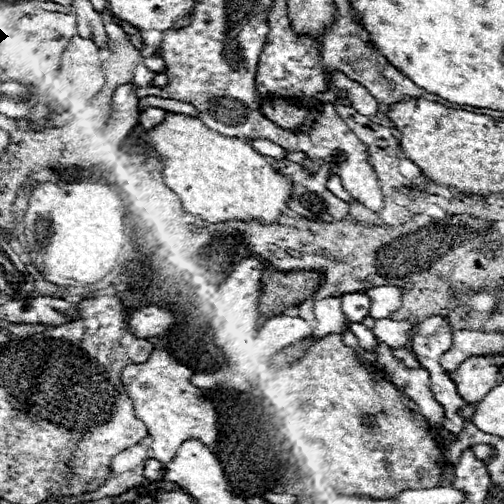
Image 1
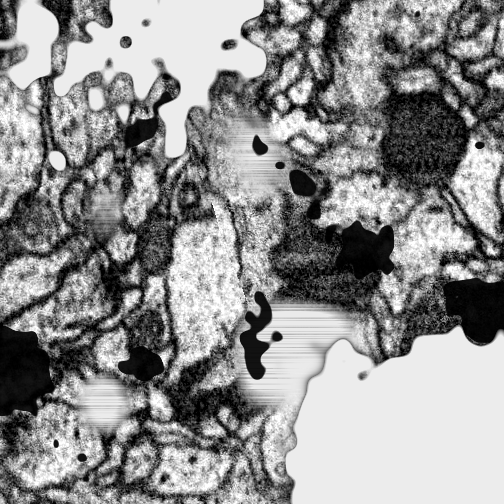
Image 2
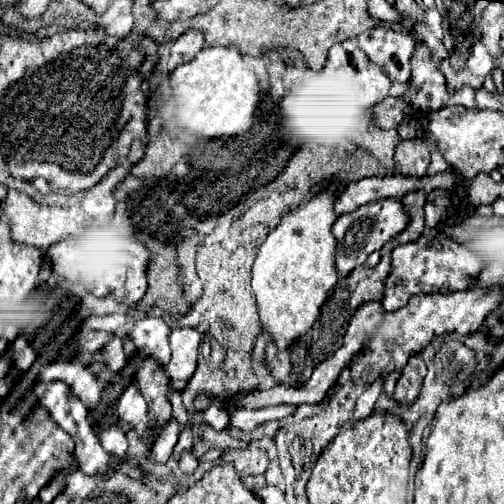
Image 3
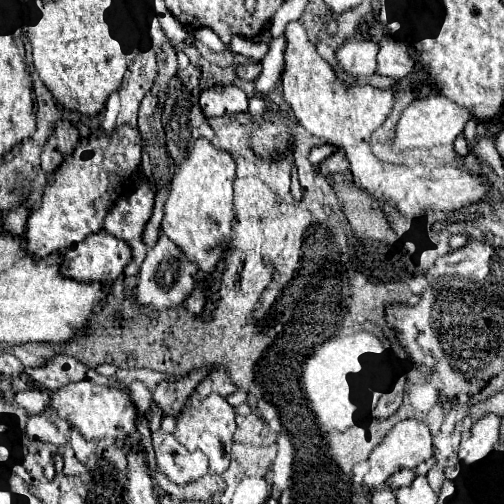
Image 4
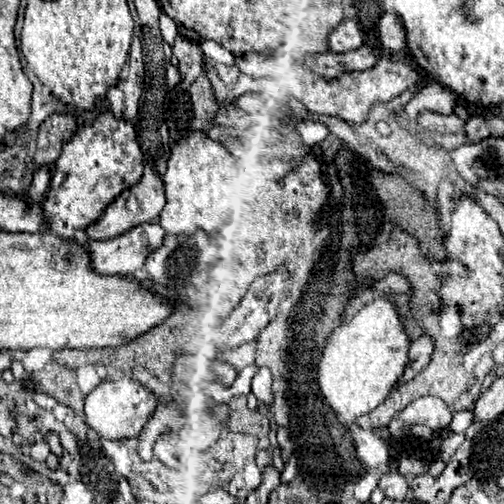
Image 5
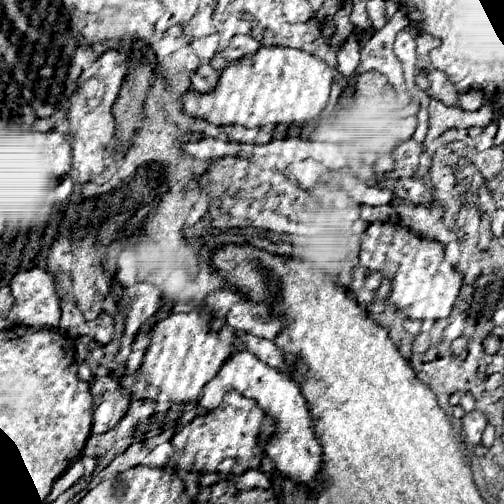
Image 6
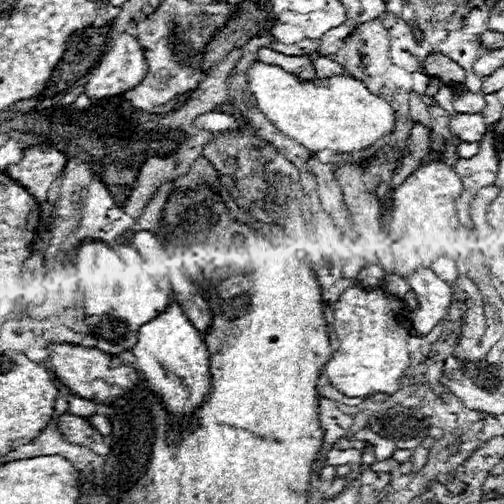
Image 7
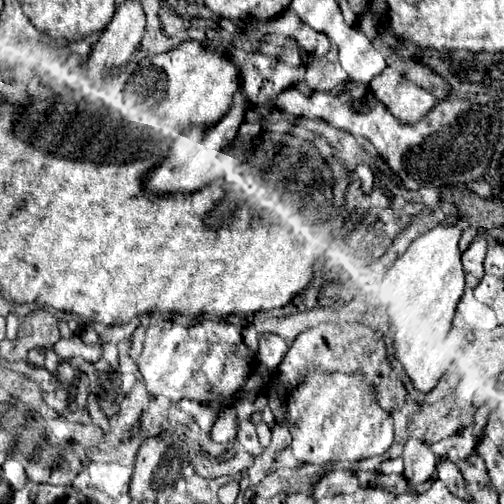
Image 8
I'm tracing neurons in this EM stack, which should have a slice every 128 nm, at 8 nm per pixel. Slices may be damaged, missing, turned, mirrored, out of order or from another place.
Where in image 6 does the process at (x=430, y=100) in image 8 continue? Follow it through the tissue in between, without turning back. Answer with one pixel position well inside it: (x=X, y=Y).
(x=50, y=152)

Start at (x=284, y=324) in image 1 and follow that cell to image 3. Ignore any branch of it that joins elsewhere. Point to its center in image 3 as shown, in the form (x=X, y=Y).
(x=184, y=342)

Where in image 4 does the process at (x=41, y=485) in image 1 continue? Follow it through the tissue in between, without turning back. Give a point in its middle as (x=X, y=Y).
(x=473, y=314)

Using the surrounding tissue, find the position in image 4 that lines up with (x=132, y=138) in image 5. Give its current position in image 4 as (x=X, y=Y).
(x=134, y=127)

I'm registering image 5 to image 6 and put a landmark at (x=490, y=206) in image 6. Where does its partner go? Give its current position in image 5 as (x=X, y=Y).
(x=170, y=491)

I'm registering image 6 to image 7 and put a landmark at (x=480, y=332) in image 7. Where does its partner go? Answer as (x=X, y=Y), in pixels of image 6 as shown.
(x=478, y=192)

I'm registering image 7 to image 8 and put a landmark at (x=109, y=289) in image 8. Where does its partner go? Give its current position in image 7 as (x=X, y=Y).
(x=278, y=414)

